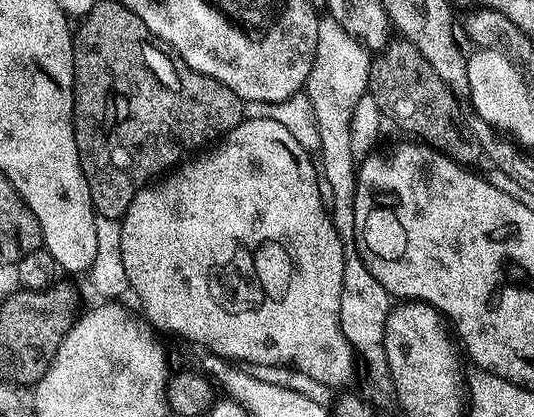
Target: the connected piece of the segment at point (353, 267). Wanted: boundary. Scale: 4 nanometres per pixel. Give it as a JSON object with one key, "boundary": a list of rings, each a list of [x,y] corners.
{"boundary":[[[331,18],[319,19],[319,42],[315,42],[315,62],[311,66],[311,74],[307,78],[303,92],[309,96],[311,106],[314,107],[315,122],[318,124],[319,142],[319,172],[325,175],[331,188],[334,191],[334,206],[331,211],[333,224],[337,228],[339,238],[345,247],[345,265],[343,266],[343,294],[341,295],[341,309],[339,318],[341,319],[341,329],[347,342],[353,348],[356,359],[365,367],[365,376],[369,379],[369,384],[377,388],[389,375],[387,358],[385,357],[385,323],[391,311],[391,297],[385,287],[379,283],[367,270],[367,266],[361,261],[361,253],[357,251],[355,242],[355,210],[353,209],[353,199],[357,189],[358,163],[351,154],[351,117],[355,114],[355,106],[359,98],[363,98],[369,92],[369,74],[371,71],[371,53],[369,49],[362,46],[339,22]]]}

